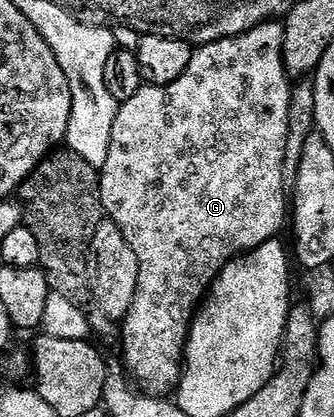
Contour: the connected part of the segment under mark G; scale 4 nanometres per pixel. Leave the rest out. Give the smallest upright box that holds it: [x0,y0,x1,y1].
[99,22,293,398]

